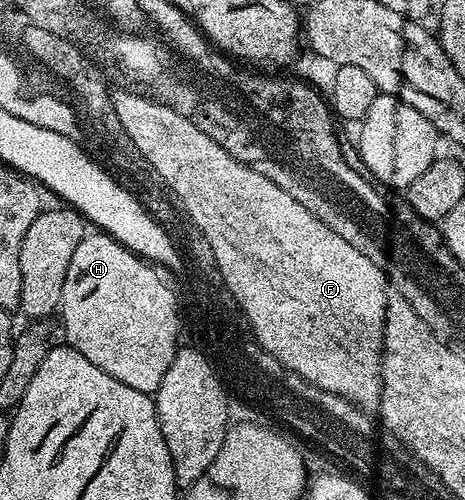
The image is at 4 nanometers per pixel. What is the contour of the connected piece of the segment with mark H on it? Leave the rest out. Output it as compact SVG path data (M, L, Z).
M96 230L85 234L82 242L74 250L74 258L70 258L70 270L66 270L66 282L62 286L62 298L58 309L58 317L64 323L64 336L67 343L82 358L90 358L98 370L106 370L110 378L118 378L118 382L126 382L126 386L134 386L134 390L142 390L155 394L158 386L162 386L160 376L164 376L164 368L168 368L168 360L172 360L172 340L176 340L176 308L172 308L172 296L168 296L166 285L156 276L152 276L153 265L125 248L119 240L113 240L103 231Z

